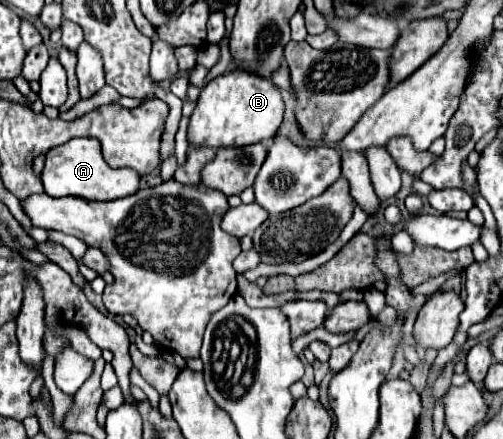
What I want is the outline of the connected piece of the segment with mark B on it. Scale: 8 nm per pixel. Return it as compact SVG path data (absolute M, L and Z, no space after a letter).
M230 70L202 88L188 122L188 144L212 148L250 146L274 138L282 122L282 114L284 102L280 90L270 80L242 70Z

